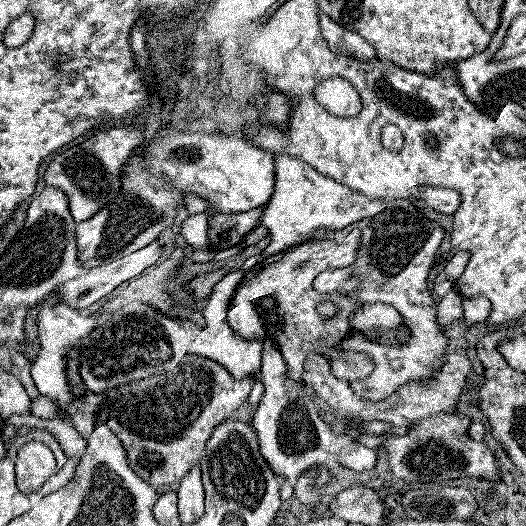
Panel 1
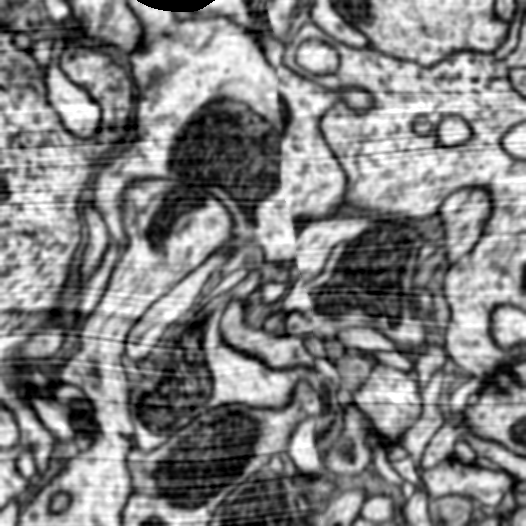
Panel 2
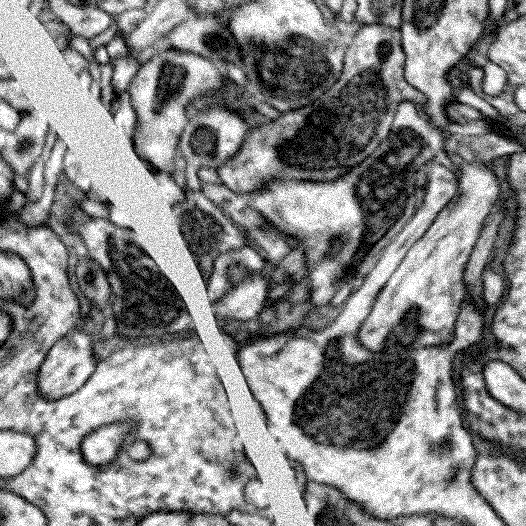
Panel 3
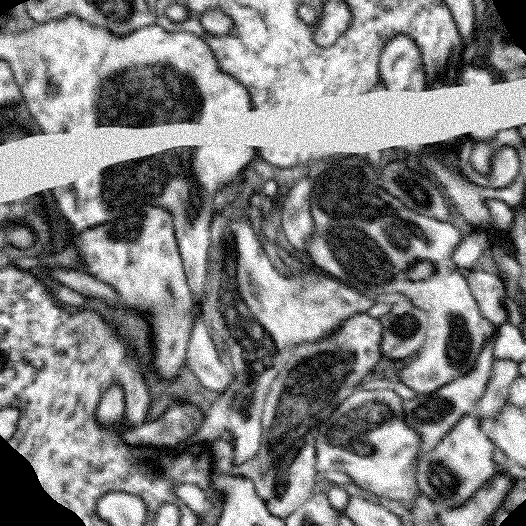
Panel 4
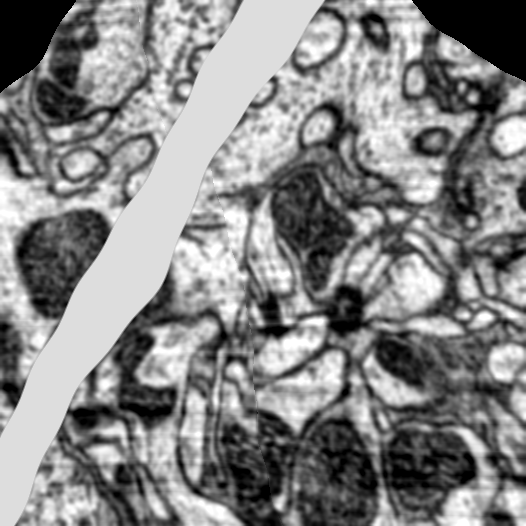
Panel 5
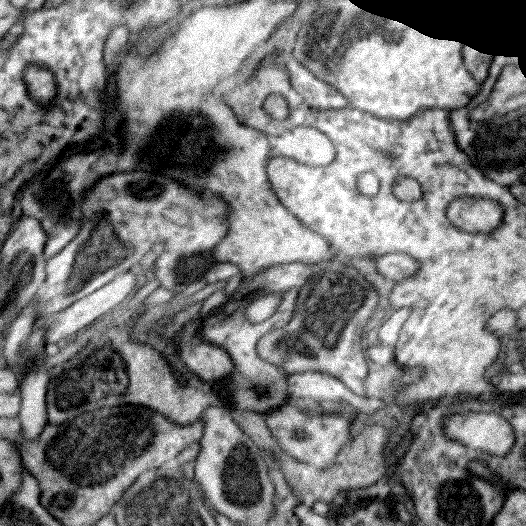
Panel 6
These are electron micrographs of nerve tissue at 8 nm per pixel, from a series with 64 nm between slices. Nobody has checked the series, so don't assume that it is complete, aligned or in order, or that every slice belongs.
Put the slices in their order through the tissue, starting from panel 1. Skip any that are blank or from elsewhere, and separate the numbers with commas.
1, 6, 5, 2, 3, 4

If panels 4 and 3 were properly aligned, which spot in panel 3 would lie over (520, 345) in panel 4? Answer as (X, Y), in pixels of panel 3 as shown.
(113, 63)

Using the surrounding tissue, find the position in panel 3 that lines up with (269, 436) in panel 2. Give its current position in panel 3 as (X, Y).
(275, 140)

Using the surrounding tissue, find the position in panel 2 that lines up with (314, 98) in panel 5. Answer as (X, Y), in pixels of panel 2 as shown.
(481, 177)

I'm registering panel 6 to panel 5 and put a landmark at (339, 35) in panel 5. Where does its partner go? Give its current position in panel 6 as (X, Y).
(494, 230)

